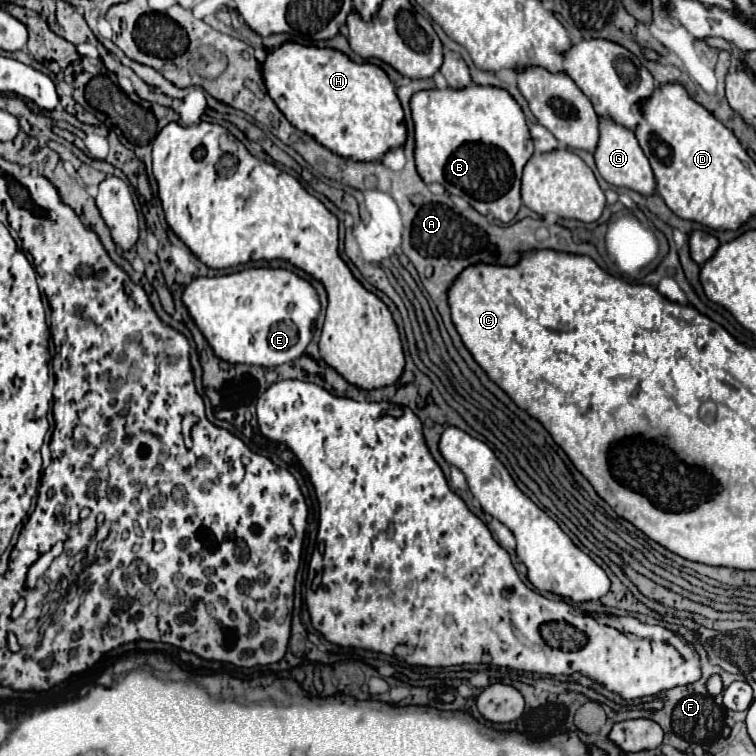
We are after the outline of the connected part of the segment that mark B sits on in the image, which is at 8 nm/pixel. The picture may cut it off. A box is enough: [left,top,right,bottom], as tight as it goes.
[411,85,533,223]

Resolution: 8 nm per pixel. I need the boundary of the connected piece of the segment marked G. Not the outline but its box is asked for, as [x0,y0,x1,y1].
[595,119,655,195]

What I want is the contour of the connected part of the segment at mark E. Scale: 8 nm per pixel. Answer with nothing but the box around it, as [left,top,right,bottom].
[183,269,319,369]

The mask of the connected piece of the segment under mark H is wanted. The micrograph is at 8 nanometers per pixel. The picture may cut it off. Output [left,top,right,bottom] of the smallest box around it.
[263,43,407,161]

